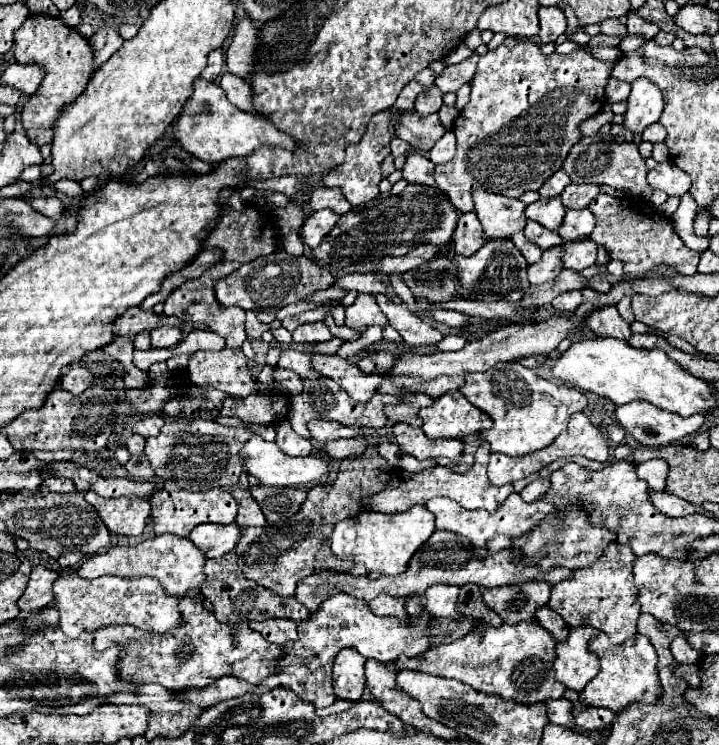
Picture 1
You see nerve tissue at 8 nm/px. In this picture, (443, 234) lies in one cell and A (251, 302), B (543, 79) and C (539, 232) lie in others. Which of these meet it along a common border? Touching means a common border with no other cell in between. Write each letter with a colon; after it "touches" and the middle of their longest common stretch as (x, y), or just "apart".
A: touches (315, 260)
B: touches (452, 204)
C: apart

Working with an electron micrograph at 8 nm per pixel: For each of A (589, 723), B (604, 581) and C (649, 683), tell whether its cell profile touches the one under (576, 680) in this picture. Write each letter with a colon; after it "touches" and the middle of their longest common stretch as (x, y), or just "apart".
A: touches (573, 690)
B: touches (587, 626)
C: touches (597, 658)

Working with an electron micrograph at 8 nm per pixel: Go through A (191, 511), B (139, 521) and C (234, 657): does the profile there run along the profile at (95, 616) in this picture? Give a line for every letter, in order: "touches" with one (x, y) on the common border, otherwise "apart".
A: apart
B: apart
C: touches (146, 630)

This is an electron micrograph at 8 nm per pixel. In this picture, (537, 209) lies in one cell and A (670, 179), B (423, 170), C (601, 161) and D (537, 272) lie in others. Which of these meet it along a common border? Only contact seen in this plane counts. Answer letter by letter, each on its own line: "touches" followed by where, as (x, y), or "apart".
A: apart
B: apart
C: apart
D: apart

